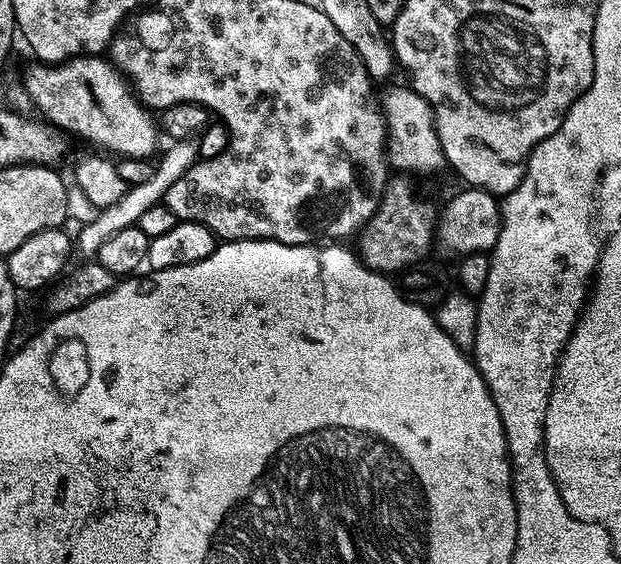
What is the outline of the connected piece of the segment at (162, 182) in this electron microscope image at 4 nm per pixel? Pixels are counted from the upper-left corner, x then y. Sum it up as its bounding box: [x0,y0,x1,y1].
[76,140,198,256]

